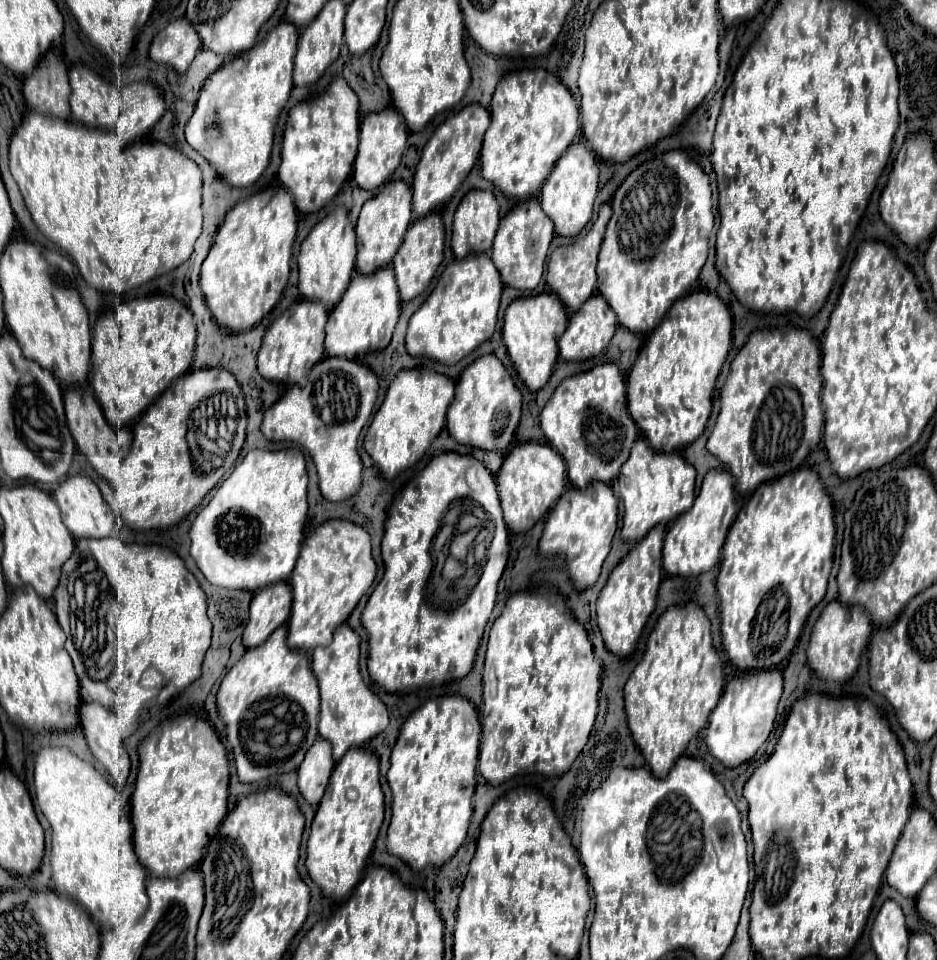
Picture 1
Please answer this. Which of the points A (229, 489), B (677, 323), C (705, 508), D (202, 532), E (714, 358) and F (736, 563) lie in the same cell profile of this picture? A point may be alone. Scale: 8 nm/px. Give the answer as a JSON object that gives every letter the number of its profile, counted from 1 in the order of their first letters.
{"A":1,"B":2,"C":3,"D":1,"E":2,"F":4}

